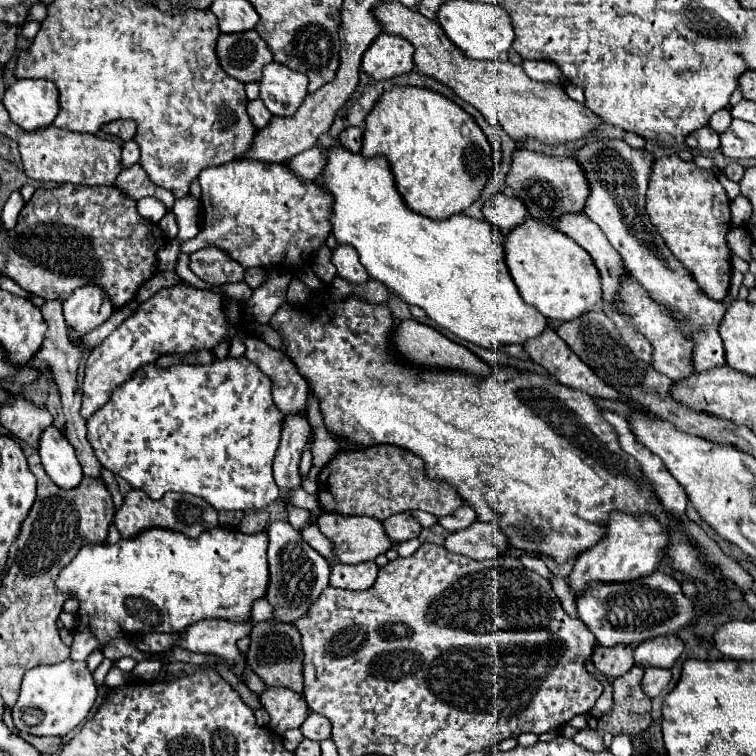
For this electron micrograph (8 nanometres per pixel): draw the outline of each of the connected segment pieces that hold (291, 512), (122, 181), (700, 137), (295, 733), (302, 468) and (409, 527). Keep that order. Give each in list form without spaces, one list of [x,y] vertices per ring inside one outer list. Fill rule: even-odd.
[[[286,504],[286,510],[288,510],[288,522],[296,528],[296,530],[302,530],[304,526],[308,526],[308,512],[304,512],[304,508],[292,508],[292,504]]]
[[[134,164],[132,168],[124,168],[120,172],[120,176],[116,178],[116,188],[120,188],[126,196],[130,196],[134,200],[140,200],[140,198],[146,198],[146,196],[154,196],[160,202],[164,202],[168,210],[174,204],[174,196],[168,190],[152,184],[152,180],[148,178],[148,174],[144,172],[144,168],[140,164]]]
[[[706,124],[704,128],[700,128],[700,130],[696,130],[696,132],[690,132],[686,144],[688,144],[688,148],[700,150],[700,152],[718,150],[718,148],[720,148],[720,138],[718,138],[718,134]]]
[[[288,730],[288,732],[284,732],[282,734],[282,738],[284,738],[284,748],[288,748],[288,750],[294,750],[300,742],[302,742],[302,732],[300,730]]]
[[[310,435],[308,442],[305,446],[304,452],[302,453],[302,457],[299,464],[299,472],[301,478],[308,474],[310,468],[312,467],[312,454],[311,454],[311,446],[313,442],[313,436]]]
[[[408,512],[394,514],[388,520],[384,520],[384,528],[386,528],[386,534],[394,542],[404,542],[404,540],[418,538],[418,534],[422,532],[422,526],[418,524],[418,520]]]

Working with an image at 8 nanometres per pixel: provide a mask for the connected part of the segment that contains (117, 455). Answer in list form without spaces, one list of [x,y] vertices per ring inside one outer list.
[[[226,356],[224,360],[214,360],[212,364],[176,364],[172,368],[160,368],[156,364],[146,364],[144,368],[140,368],[140,372],[136,372],[136,376],[132,376],[132,380],[120,384],[120,388],[116,388],[116,392],[112,392],[112,398],[98,408],[98,412],[92,414],[92,418],[86,420],[86,430],[88,430],[88,442],[92,444],[98,460],[102,462],[102,466],[106,470],[110,470],[112,474],[124,478],[132,488],[144,490],[152,500],[160,500],[160,496],[164,496],[166,492],[188,492],[194,496],[200,496],[204,500],[208,500],[208,504],[212,504],[212,508],[218,510],[262,510],[266,508],[270,502],[274,502],[274,478],[272,478],[272,460],[274,454],[278,450],[278,442],[280,442],[280,430],[284,424],[284,416],[276,410],[274,402],[272,402],[272,394],[270,394],[270,380],[268,376],[264,376],[264,372],[260,372],[260,368],[256,368],[256,364],[252,364],[246,356],[240,358],[232,358]]]

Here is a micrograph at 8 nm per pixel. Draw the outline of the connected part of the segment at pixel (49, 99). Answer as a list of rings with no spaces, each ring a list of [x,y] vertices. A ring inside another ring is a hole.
[[[16,80],[6,90],[2,104],[22,130],[44,128],[58,114],[58,88],[48,80]]]

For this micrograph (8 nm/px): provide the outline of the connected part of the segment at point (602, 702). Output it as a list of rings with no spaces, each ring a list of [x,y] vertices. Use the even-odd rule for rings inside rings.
[[[591,659],[586,662],[586,669],[604,687],[604,691],[602,696],[600,696],[600,700],[598,700],[598,702],[596,702],[596,706],[592,708],[592,714],[594,714],[596,718],[600,718],[604,712],[608,712],[608,710],[612,708],[612,685],[607,680],[607,678],[595,668]]]

